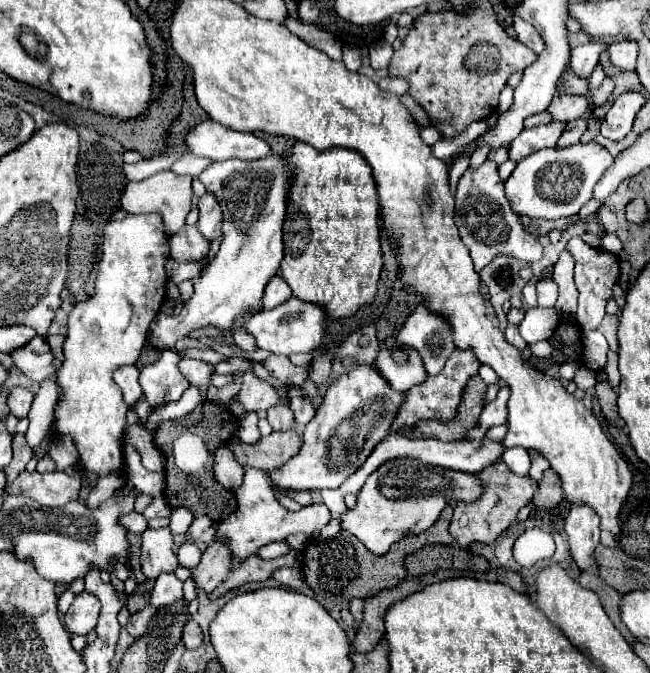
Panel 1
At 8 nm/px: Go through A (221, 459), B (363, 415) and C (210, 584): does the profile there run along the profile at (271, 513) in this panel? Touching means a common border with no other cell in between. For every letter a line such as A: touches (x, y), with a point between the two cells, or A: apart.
A: touches (242, 478)
B: touches (269, 481)
C: touches (227, 548)

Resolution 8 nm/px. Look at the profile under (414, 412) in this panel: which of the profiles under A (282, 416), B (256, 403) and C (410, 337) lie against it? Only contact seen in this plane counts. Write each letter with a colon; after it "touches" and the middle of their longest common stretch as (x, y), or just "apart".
A: apart
B: apart
C: touches (443, 365)

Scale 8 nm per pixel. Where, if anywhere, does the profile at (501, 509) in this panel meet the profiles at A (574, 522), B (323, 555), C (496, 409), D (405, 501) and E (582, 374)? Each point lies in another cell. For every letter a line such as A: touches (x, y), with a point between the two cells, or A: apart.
A: apart
B: touches (449, 524)
C: apart
D: touches (479, 497)
E: apart

